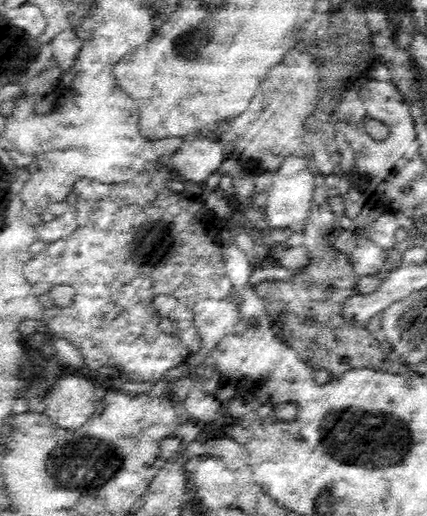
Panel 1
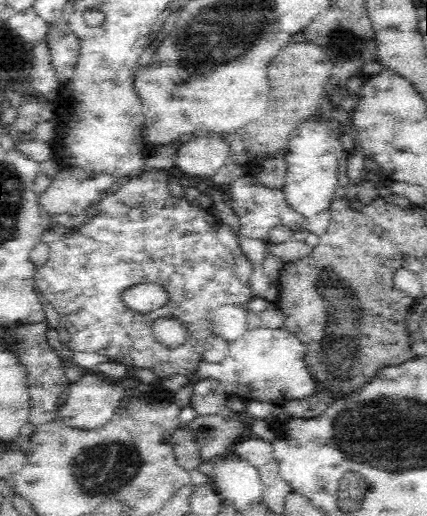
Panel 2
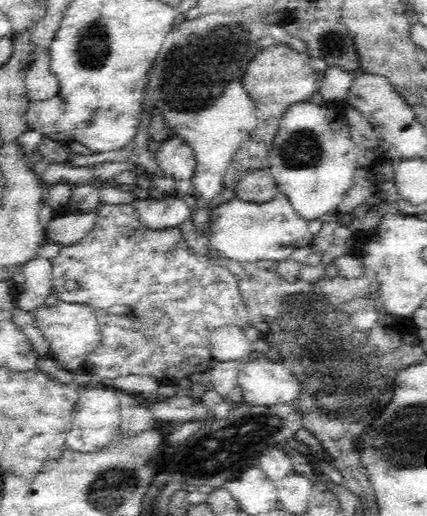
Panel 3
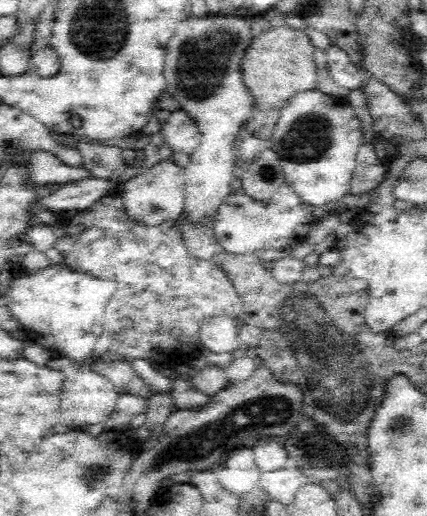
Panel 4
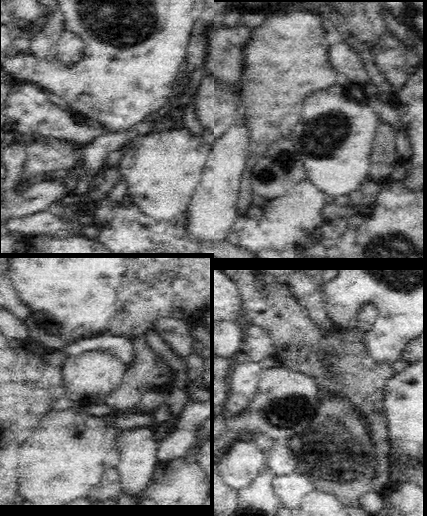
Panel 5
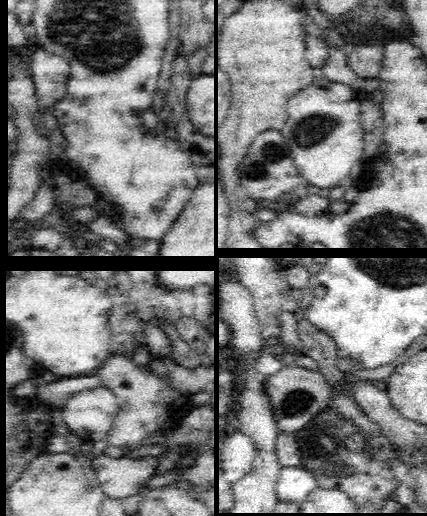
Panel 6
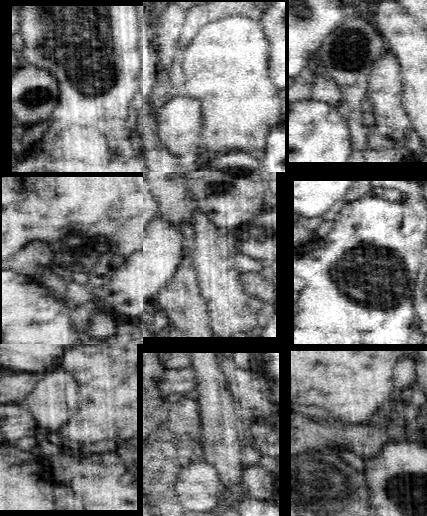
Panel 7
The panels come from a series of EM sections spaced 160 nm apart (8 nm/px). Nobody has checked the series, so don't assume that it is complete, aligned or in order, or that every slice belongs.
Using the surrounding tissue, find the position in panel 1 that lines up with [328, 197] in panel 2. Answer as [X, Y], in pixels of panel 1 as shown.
[313, 201]

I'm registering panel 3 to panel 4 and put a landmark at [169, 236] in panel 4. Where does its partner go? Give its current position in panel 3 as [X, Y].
[169, 252]

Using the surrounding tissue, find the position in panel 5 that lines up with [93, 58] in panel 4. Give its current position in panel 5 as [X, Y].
[118, 38]

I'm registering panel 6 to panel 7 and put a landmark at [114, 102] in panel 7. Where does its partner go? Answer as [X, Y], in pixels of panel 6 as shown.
[134, 78]

